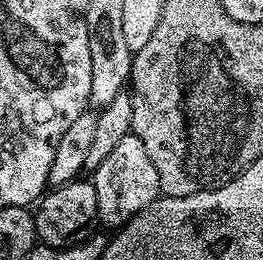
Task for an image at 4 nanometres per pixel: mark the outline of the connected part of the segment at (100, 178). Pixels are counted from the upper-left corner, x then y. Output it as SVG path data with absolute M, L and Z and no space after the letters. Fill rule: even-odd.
M128 134L103 157L103 165L92 172L91 182L95 185L95 201L97 202L98 220L112 229L120 229L134 219L147 205L151 205L161 195L159 173L155 173L155 164L151 156L135 134Z

